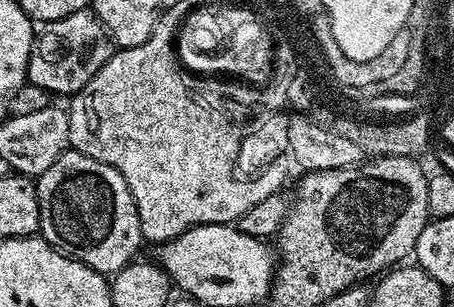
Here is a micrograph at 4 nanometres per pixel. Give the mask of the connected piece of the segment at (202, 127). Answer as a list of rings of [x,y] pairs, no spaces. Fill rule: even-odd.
[[[149,36],[145,44],[116,49],[93,80],[70,95],[71,106],[66,107],[66,112],[70,149],[101,160],[121,172],[137,204],[144,239],[148,243],[162,244],[195,226],[235,222],[231,214],[219,214],[215,198],[231,186],[231,154],[235,154],[238,140],[232,133],[231,118],[218,114],[197,97],[193,86],[187,83],[188,75],[178,58],[171,62],[171,70],[139,70],[139,50],[143,50],[143,62],[163,62],[163,66],[167,66],[163,46],[151,46],[151,42],[159,42],[159,38]]]

